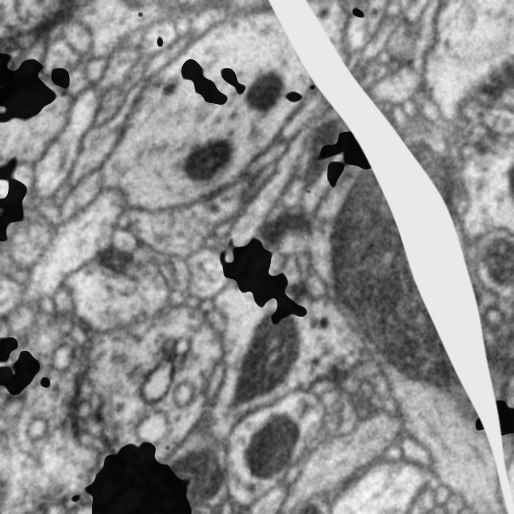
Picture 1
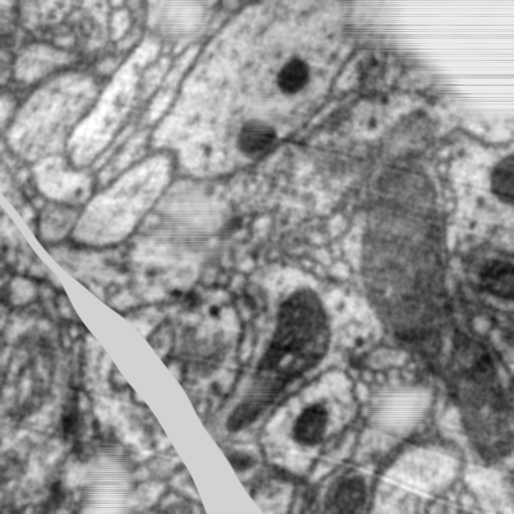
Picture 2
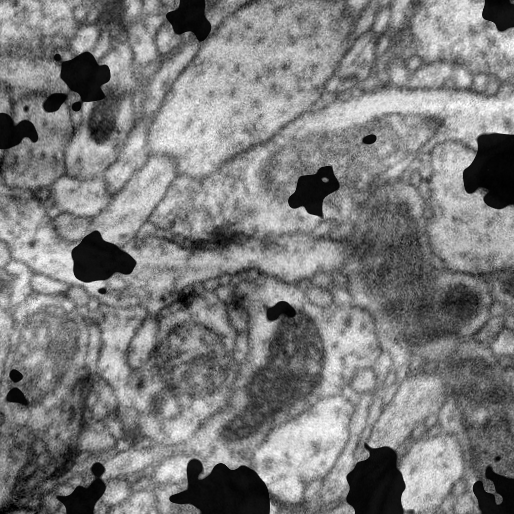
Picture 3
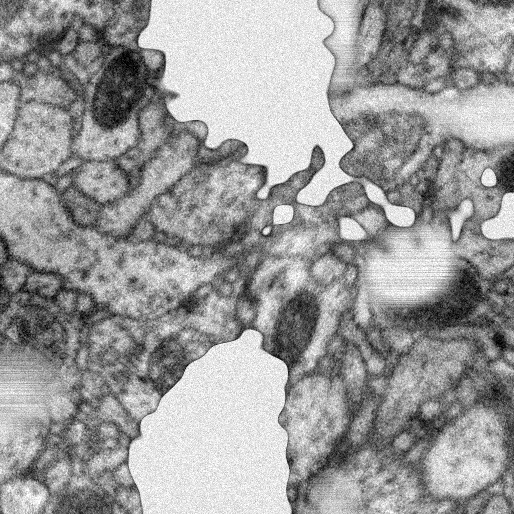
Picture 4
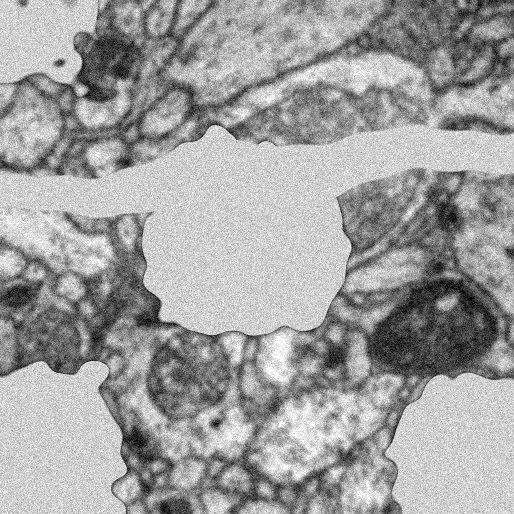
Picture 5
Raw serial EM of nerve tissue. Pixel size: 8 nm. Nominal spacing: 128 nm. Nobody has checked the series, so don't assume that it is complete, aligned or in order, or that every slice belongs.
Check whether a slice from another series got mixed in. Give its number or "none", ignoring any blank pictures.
none

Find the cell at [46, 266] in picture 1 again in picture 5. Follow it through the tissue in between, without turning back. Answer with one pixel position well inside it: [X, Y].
[164, 118]

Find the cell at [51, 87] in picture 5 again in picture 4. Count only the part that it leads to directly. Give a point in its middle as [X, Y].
[50, 89]

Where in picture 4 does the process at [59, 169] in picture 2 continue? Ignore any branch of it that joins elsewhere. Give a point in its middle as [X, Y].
[104, 182]

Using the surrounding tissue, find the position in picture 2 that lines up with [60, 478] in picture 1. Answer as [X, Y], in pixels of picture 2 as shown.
[60, 480]

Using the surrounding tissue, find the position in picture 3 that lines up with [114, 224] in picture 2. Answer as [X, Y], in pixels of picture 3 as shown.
[119, 232]

